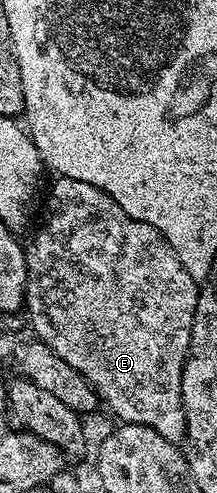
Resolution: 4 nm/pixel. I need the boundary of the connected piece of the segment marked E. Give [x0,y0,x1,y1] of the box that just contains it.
[24,178,198,444]

